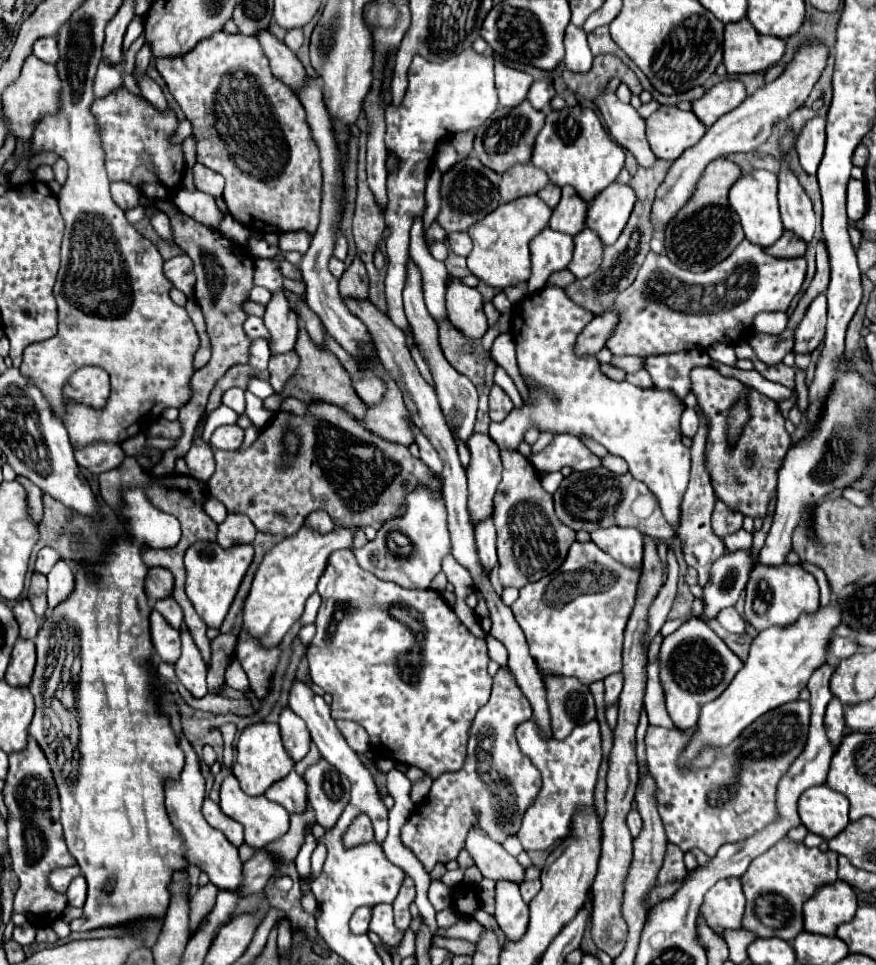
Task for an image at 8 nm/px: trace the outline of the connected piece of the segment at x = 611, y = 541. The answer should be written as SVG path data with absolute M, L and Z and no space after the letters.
M598 528L598 532L592 532L590 536L598 548L608 552L620 564L628 568L638 568L642 564L642 532L636 528Z

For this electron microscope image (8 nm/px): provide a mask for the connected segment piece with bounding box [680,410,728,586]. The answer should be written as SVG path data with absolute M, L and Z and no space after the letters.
M698 410L700 414L700 428L696 432L696 436L692 438L692 446L690 446L690 452L692 452L692 476L690 476L690 484L688 484L688 490L686 490L686 496L682 500L682 528L680 528L680 540L684 542L684 560L688 566L696 568L698 570L698 584L704 586L708 580L710 580L710 566L724 554L728 554L722 538L718 538L714 532L712 532L712 526L710 526L710 514L712 514L712 508L716 504L716 496L714 496L714 490L712 490L712 484L710 484L710 476L706 472L706 466L704 466L704 444L706 444L706 418L704 414Z

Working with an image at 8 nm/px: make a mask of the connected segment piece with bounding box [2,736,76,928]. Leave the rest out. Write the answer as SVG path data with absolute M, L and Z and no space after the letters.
M30 736L24 752L10 754L10 770L4 786L4 802L8 806L8 846L12 856L12 868L20 878L20 888L14 898L14 912L24 914L34 926L50 926L62 910L68 906L66 894L56 892L48 884L52 870L62 866L76 866L70 856L62 824L60 824L60 794L50 770L48 758L40 744Z

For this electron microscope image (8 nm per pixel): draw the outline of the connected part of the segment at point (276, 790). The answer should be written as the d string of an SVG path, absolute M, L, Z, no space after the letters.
M292 770L288 776L274 782L264 796L282 804L288 812L302 812L306 806L306 782Z

